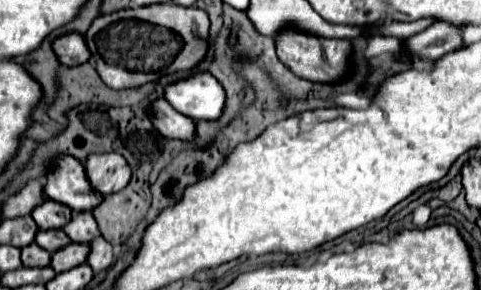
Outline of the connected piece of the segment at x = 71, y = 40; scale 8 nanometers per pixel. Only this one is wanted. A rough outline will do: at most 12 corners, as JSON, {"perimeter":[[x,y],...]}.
{"perimeter":[[76,32],[56,38],[52,50],[62,66],[80,66],[90,58]]}

